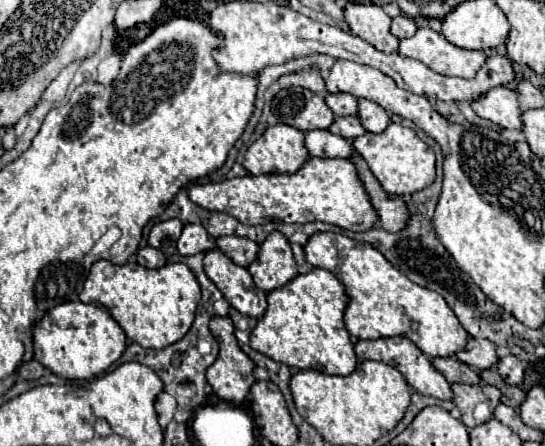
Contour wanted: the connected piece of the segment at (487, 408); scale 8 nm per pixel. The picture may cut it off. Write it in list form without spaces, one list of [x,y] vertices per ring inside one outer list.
[[[451,384],[453,402],[461,410],[461,422],[467,428],[475,428],[493,418],[493,410],[499,404],[501,392],[495,386],[481,384]]]

